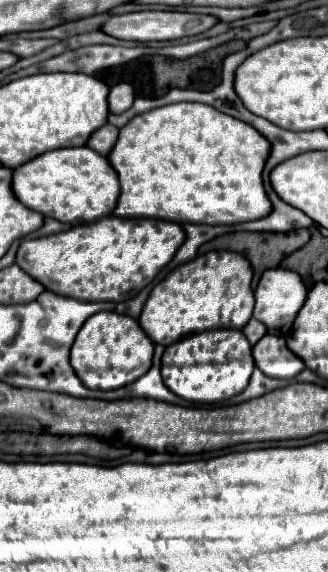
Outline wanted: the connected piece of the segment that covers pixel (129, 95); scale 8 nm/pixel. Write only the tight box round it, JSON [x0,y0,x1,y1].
[108,83,134,113]

